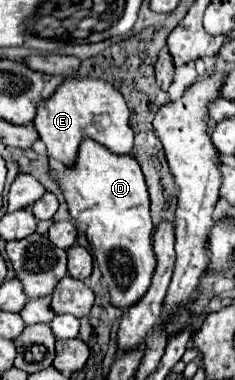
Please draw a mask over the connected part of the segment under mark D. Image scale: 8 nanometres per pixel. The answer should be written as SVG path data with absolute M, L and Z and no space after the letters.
M83 141L75 167L63 173L51 171L61 183L69 213L77 223L87 225L87 241L97 259L99 271L109 287L111 305L129 309L149 289L155 273L153 221L149 215L149 193L139 163L129 155L115 155L95 141Z

